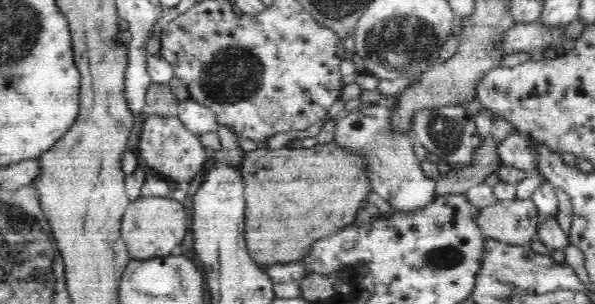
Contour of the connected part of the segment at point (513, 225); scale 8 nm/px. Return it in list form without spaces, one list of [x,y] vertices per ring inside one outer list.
[[[532,199],[497,201],[476,216],[476,223],[489,238],[521,246],[538,240],[539,221],[542,219]]]

